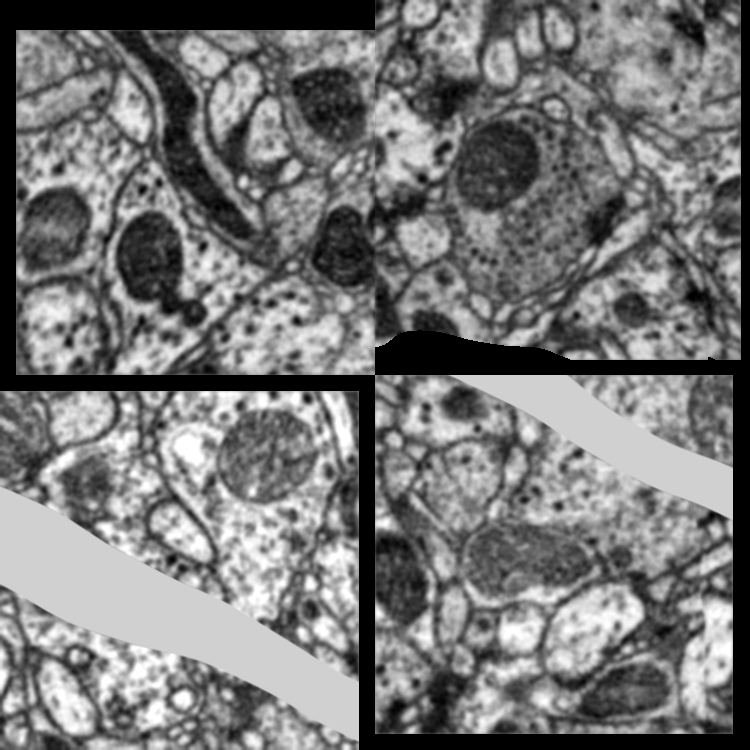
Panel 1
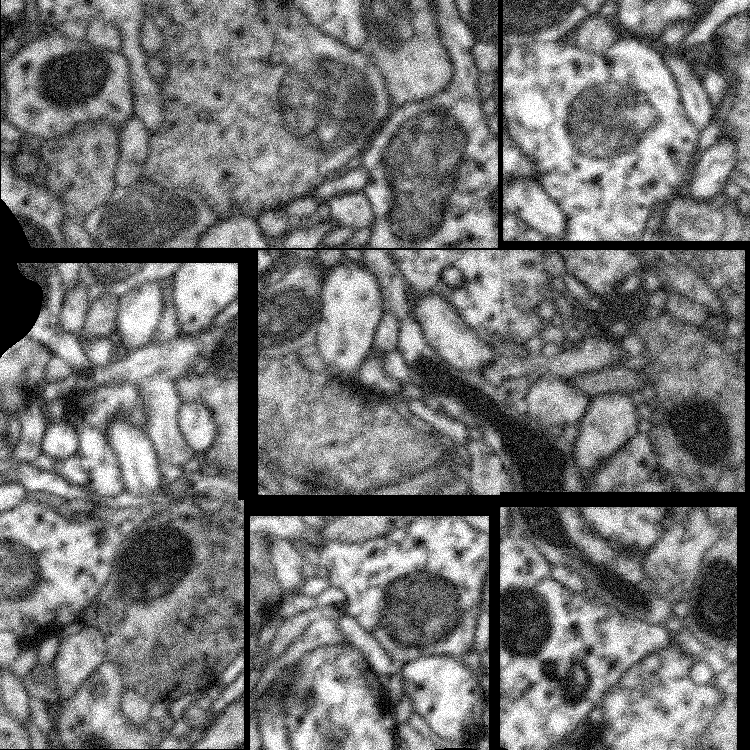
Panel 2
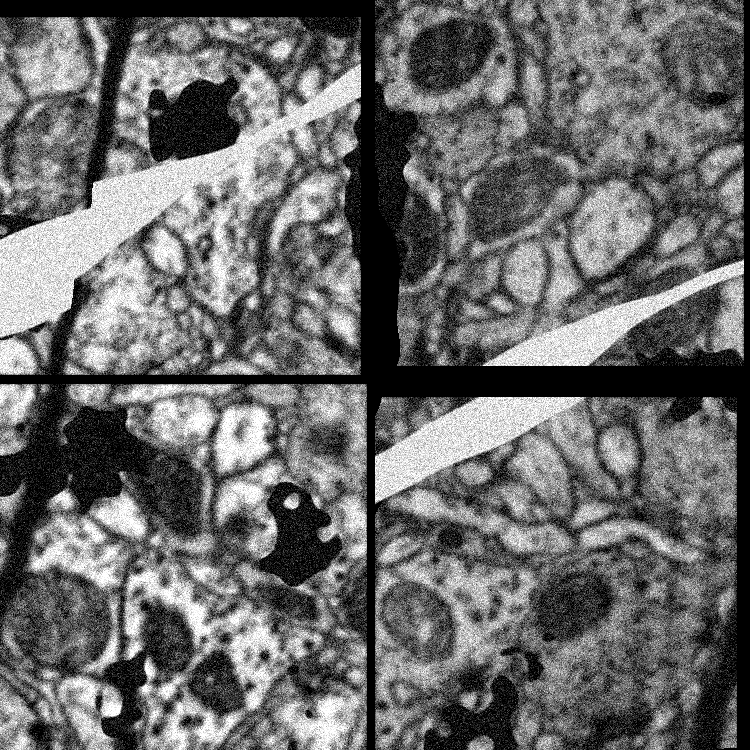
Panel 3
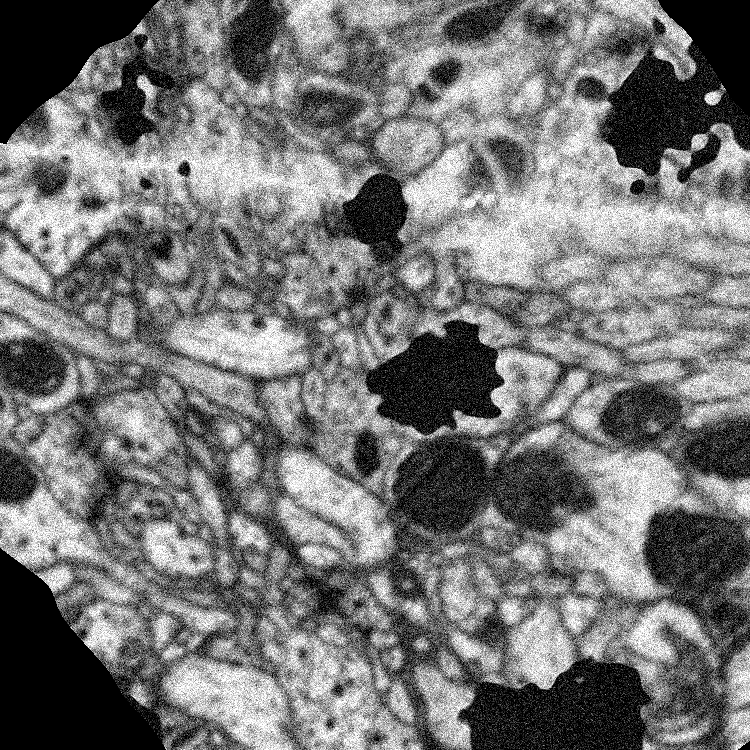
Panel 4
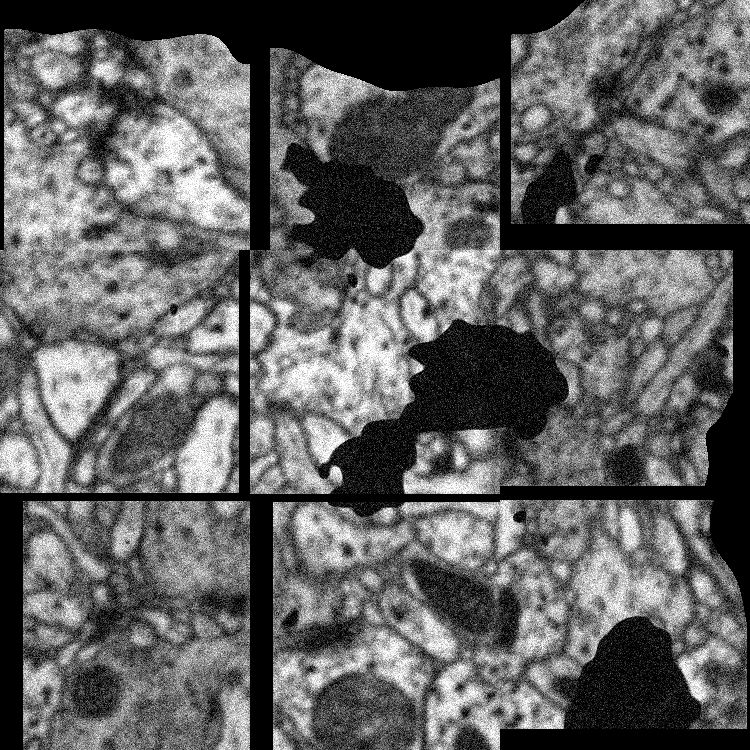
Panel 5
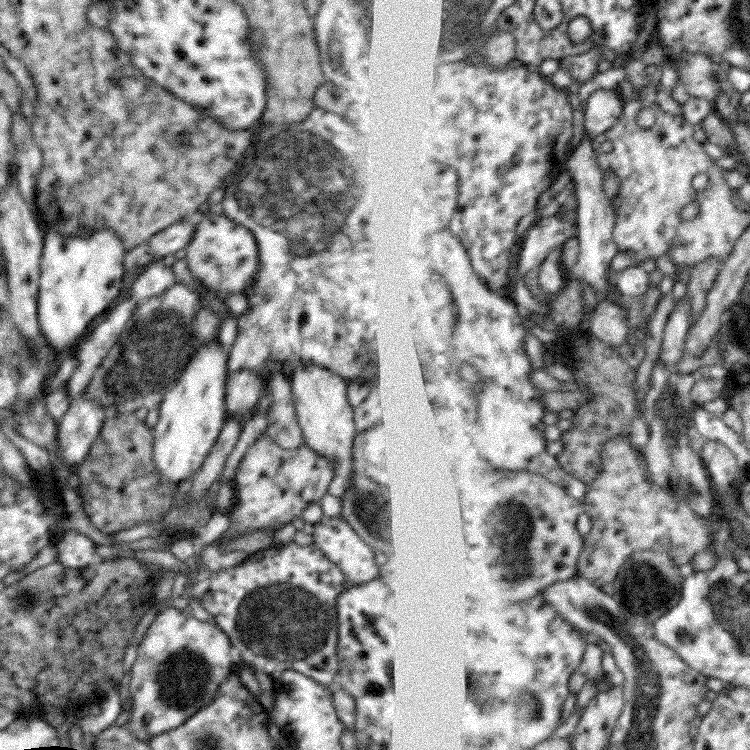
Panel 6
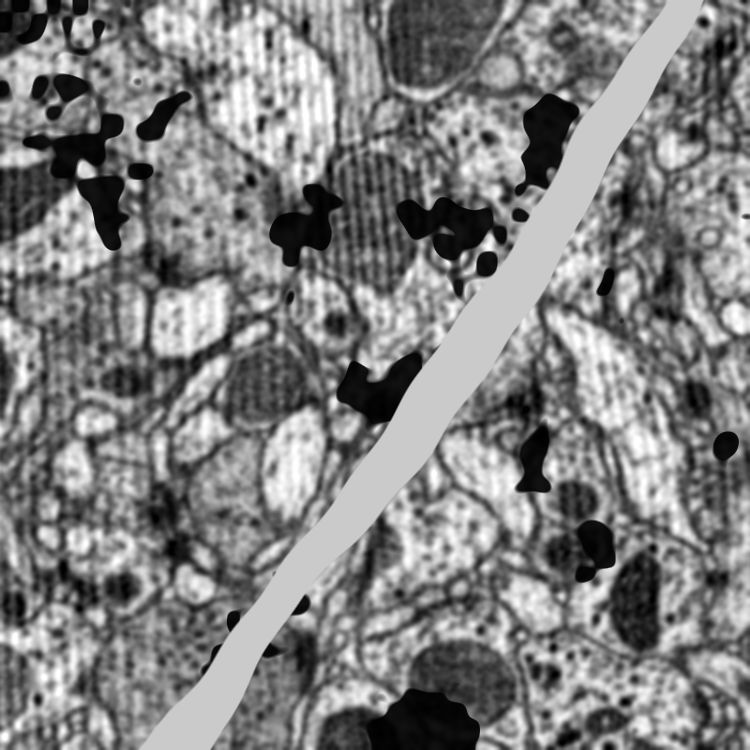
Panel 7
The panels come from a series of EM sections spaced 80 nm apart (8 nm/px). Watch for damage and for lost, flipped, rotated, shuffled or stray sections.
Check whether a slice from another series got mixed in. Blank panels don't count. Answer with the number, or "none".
4

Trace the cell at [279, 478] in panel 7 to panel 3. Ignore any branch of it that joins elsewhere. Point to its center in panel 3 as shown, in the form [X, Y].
[7, 390]

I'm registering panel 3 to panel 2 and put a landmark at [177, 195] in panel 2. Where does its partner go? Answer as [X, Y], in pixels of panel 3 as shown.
[555, 161]

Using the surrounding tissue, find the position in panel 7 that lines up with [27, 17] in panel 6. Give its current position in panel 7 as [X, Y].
[115, 105]

